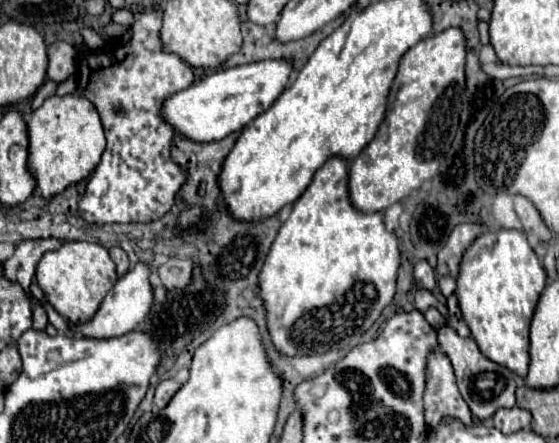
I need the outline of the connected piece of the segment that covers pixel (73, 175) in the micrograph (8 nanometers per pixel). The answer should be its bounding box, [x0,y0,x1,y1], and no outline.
[29,93,105,197]

